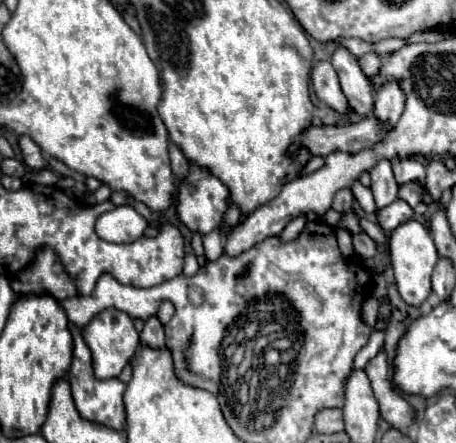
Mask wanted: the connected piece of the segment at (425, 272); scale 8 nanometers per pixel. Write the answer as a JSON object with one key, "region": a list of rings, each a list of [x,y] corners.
{"region":[[[413,219],[405,221],[403,225],[399,225],[391,233],[389,255],[391,255],[391,265],[393,265],[393,271],[395,271],[395,283],[397,283],[399,295],[403,297],[403,301],[407,305],[419,307],[431,295],[431,271],[433,271],[433,267],[435,267],[435,263],[439,259],[435,243],[433,243],[429,231],[421,223],[413,221]]]}

